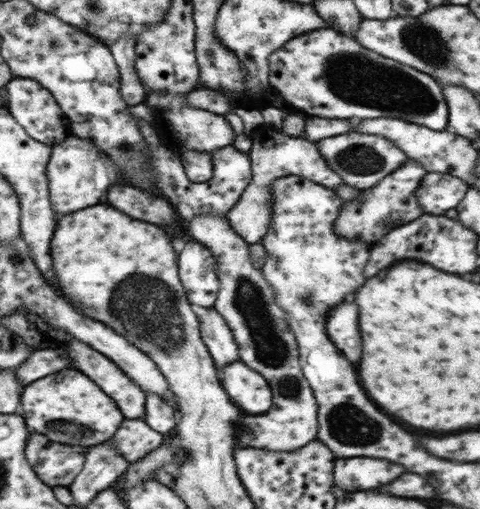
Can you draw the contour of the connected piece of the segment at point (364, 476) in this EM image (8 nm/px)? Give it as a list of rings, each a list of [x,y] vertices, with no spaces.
[[[370,458],[337,459],[333,470],[338,493],[342,493],[342,490],[358,492],[358,490],[380,488],[394,482],[402,474],[404,474],[402,466],[390,464],[386,460],[370,460]]]

